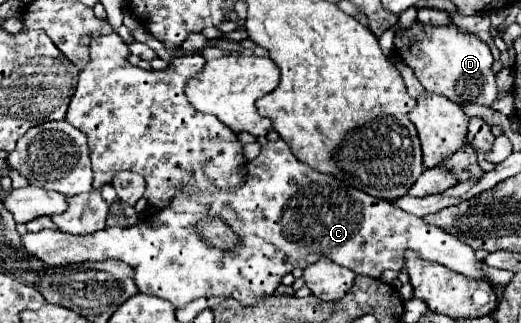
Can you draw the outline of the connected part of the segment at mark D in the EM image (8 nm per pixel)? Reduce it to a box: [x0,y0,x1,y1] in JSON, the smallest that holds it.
[395,21,497,107]

